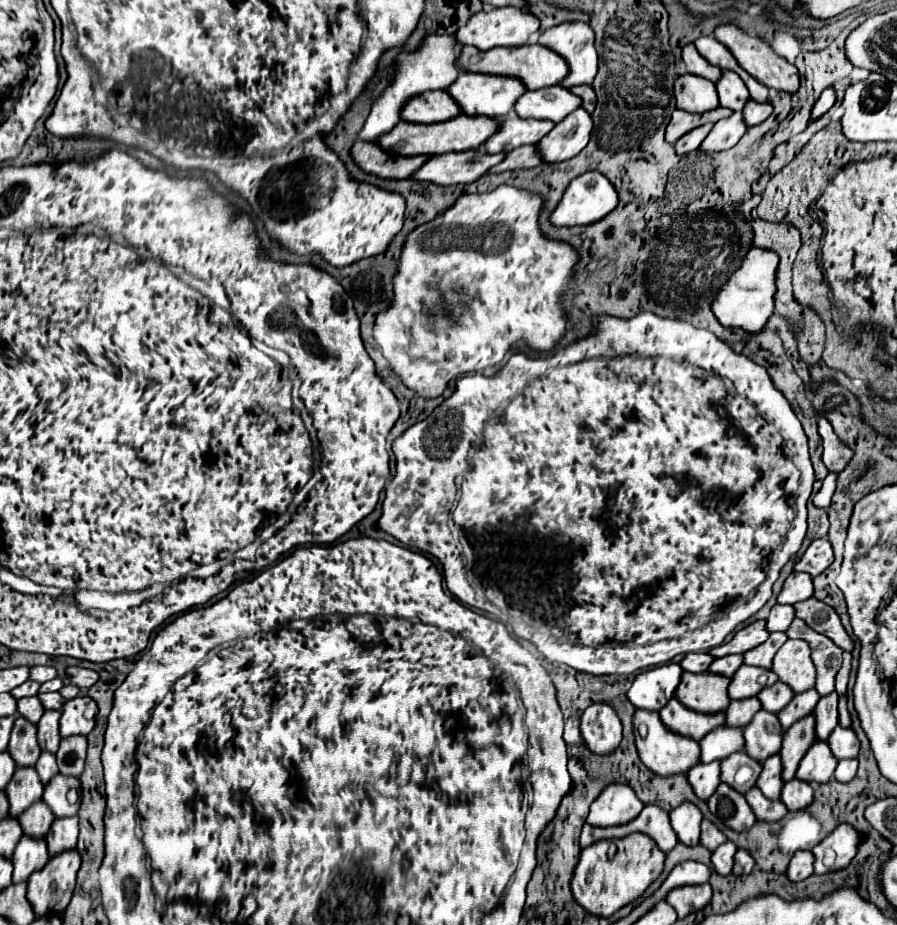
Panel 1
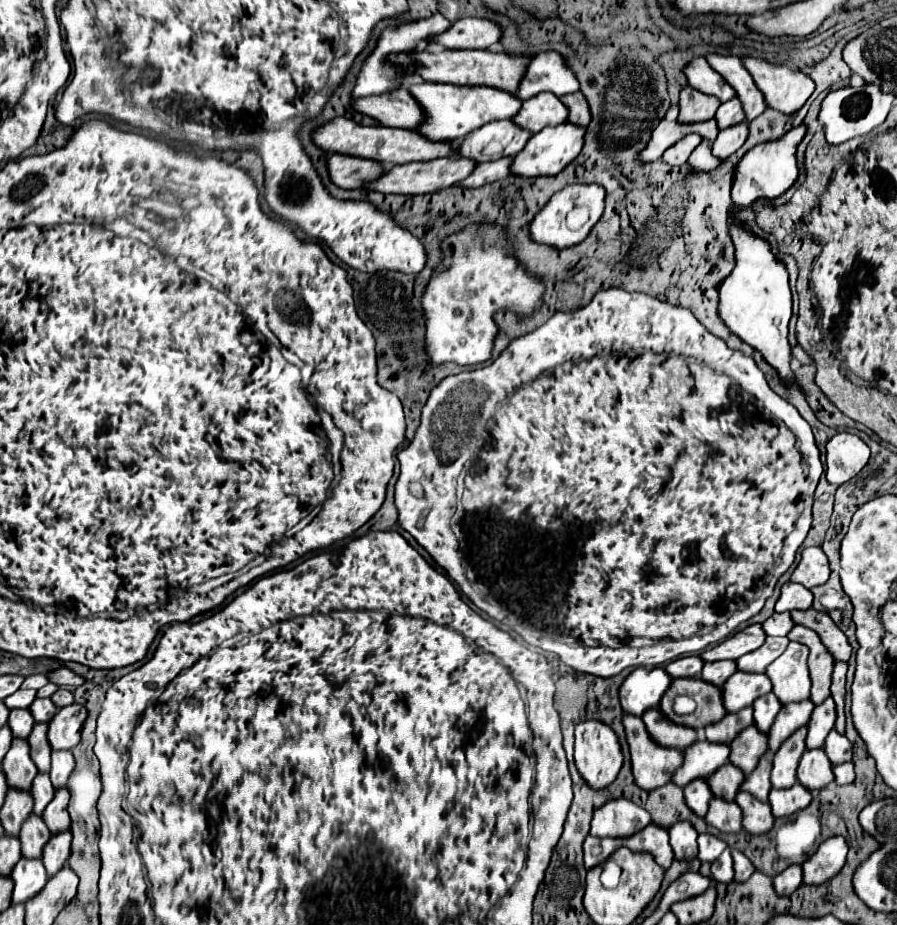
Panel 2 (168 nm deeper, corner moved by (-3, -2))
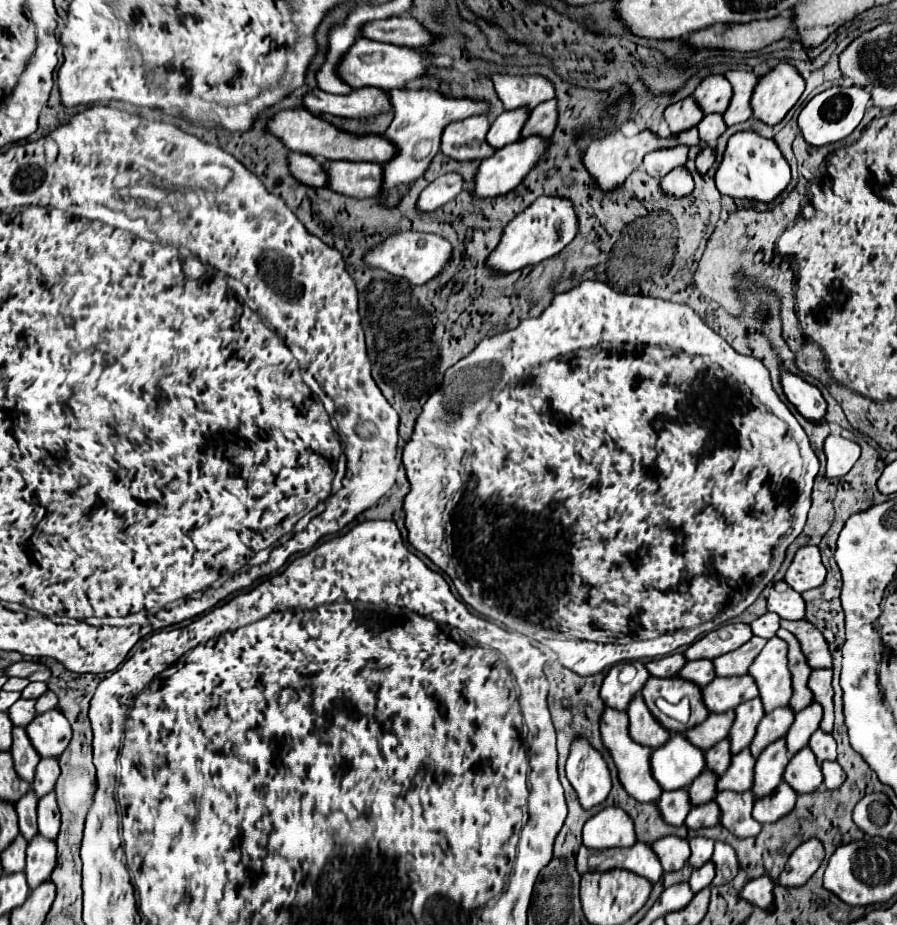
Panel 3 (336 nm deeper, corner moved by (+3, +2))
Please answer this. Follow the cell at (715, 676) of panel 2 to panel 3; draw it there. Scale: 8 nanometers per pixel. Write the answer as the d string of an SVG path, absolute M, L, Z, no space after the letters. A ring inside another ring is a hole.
M701 659L701 661L687 661L681 669L681 673L677 673L677 677L685 679L685 681L691 681L695 685L699 685L701 689L705 685L709 685L713 679L715 679L715 671L713 671L713 663L707 661L707 659Z

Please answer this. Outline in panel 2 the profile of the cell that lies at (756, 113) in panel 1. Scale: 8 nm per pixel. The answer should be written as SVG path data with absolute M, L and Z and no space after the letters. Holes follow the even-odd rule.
M743 121L741 125L731 125L729 129L719 131L719 137L713 143L713 155L725 159L731 153L735 153L747 139L747 127L749 127L749 123Z

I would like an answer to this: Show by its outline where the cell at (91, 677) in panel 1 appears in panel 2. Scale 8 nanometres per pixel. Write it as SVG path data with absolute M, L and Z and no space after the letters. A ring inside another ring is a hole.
M61 667L61 669L49 673L49 681L53 681L53 683L59 685L59 687L75 689L75 687L81 687L81 683L85 683L85 677L73 673L73 671L67 669L67 667Z

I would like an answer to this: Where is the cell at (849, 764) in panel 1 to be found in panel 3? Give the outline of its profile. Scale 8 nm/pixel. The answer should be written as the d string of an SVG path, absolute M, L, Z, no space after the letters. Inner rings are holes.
M823 761L821 771L823 771L823 777L825 777L823 785L827 789L837 789L839 785L843 785L845 773L843 773L843 769L841 769L841 765L837 761Z

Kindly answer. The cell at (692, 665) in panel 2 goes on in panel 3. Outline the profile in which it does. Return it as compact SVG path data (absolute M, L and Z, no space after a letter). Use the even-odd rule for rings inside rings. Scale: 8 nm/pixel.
M673 653L661 659L649 661L647 671L651 673L651 677L675 677L683 667L683 663L685 663L685 657L681 653Z

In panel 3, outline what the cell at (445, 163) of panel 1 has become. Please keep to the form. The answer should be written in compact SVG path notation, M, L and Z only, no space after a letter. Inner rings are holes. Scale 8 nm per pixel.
M325 161L321 163L327 173L327 189L347 197L377 197L381 189L383 171L379 163L351 163L351 161Z

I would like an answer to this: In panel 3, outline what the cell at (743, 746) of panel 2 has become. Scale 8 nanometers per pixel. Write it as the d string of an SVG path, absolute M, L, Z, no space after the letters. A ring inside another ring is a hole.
M723 739L719 745L713 745L711 749L705 751L705 769L711 769L715 775L723 775L725 769L731 763L731 751L729 751L729 741Z

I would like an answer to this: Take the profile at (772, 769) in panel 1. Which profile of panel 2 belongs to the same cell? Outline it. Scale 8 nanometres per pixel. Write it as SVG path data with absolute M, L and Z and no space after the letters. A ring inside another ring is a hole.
M765 753L757 765L757 769L747 775L747 779L743 781L741 789L755 795L759 801L767 801L769 791L773 789L769 777L771 777L771 769L773 769L773 753Z

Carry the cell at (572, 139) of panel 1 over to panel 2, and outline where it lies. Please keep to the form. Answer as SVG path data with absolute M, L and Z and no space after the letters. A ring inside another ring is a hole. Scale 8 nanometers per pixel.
M561 123L557 127L549 127L549 129L543 129L541 133L535 133L533 139L529 139L529 143L525 145L525 149L515 155L511 171L523 177L561 173L581 153L585 145L585 133L587 133L587 127L581 127L575 123Z

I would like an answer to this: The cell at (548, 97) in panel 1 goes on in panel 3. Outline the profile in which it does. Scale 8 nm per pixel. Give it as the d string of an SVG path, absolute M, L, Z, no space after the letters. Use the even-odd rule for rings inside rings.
M515 109L515 111L503 111L489 127L487 133L487 143L493 149L501 149L503 145L515 143L519 141L521 135L521 127L525 125L529 117L527 109Z

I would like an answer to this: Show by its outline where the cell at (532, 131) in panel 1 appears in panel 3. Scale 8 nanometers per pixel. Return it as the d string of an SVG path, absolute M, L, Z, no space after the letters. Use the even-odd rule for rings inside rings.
M485 115L467 117L463 121L455 121L443 129L441 137L441 153L463 161L463 159L485 159L495 153L485 141L489 129L489 121Z

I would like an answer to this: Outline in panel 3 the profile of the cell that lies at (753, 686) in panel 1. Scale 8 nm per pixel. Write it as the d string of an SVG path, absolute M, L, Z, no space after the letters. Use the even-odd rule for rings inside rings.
M741 675L741 677L717 677L701 693L709 713L725 713L735 709L743 701L755 699L759 691L749 675Z

